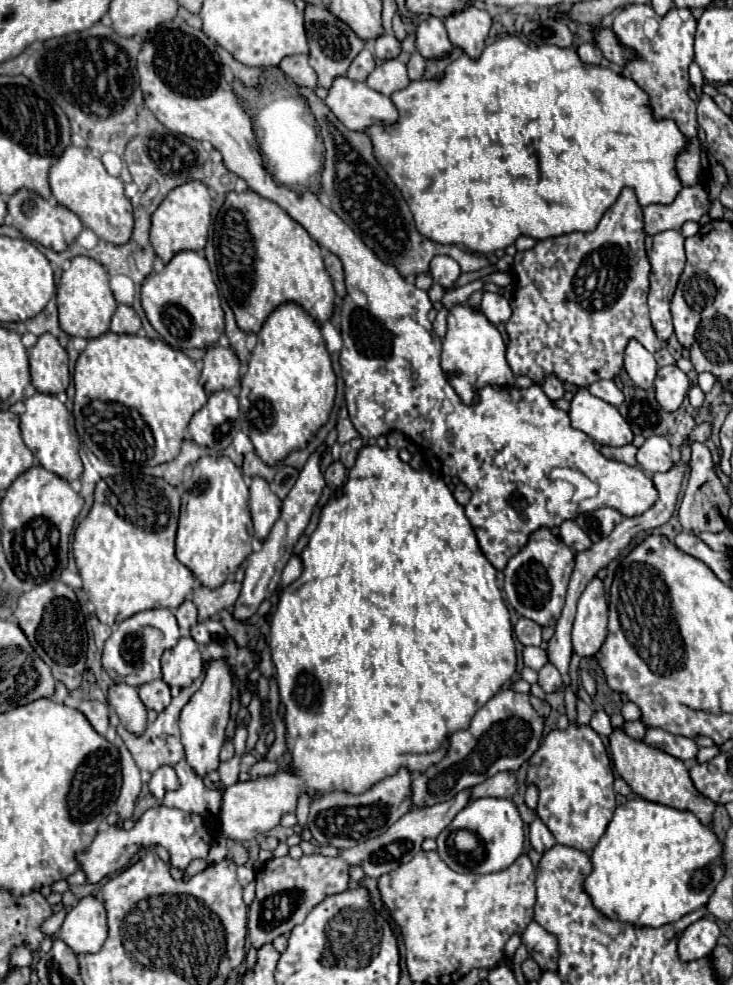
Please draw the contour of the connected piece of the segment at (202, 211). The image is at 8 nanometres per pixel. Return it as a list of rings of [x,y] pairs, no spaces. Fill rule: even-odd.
[[[193,180],[173,188],[153,214],[151,244],[155,248],[155,254],[167,264],[171,256],[183,250],[195,250],[195,252],[203,250],[207,242],[209,224],[211,224],[211,194],[207,186],[199,180]]]

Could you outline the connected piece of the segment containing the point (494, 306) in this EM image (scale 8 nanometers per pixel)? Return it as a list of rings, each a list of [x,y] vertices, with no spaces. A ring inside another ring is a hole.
[[[483,292],[481,298],[481,310],[487,316],[487,320],[491,324],[499,324],[499,322],[507,322],[511,318],[511,306],[509,302],[495,292]]]

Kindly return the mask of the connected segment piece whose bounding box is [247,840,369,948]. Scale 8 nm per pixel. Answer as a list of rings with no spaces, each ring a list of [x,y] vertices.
[[[369,840],[357,844],[349,850],[339,850],[337,856],[301,856],[293,860],[291,856],[273,858],[261,866],[257,872],[257,900],[251,902],[247,914],[249,940],[255,948],[261,948],[265,942],[273,942],[279,934],[287,934],[293,926],[301,924],[305,916],[331,894],[339,894],[347,890],[349,884],[349,868],[361,864],[361,860],[369,860]]]

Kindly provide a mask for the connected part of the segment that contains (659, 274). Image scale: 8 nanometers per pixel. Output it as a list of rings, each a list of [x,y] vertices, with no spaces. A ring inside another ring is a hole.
[[[665,230],[653,236],[653,248],[649,252],[649,262],[651,262],[651,274],[649,274],[649,282],[651,282],[651,290],[649,290],[649,312],[651,312],[651,322],[653,322],[653,330],[657,334],[659,340],[667,340],[673,334],[673,324],[671,324],[671,312],[669,312],[669,304],[671,304],[671,296],[677,288],[677,280],[683,272],[685,266],[685,250],[683,250],[683,236],[679,230]]]

